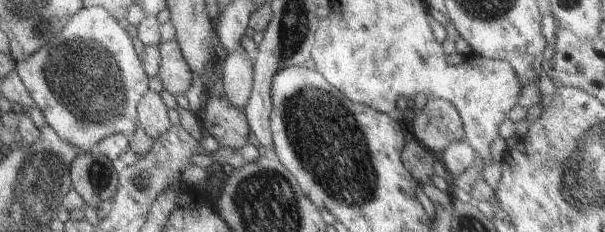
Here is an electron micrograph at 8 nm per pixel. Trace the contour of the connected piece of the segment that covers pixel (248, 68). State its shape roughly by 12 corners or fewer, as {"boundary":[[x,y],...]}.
{"boundary":[[232,51],[219,63],[221,86],[243,110],[252,78],[252,53]]}

